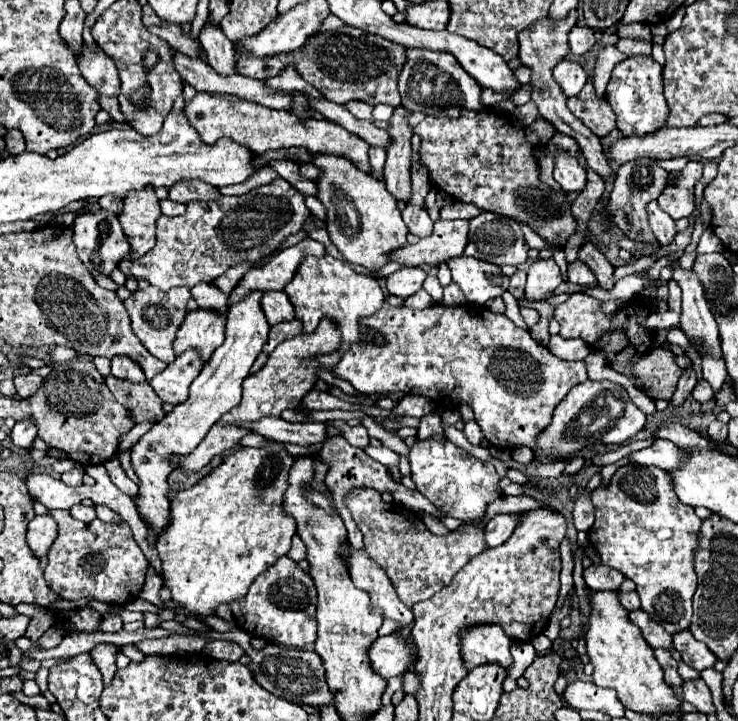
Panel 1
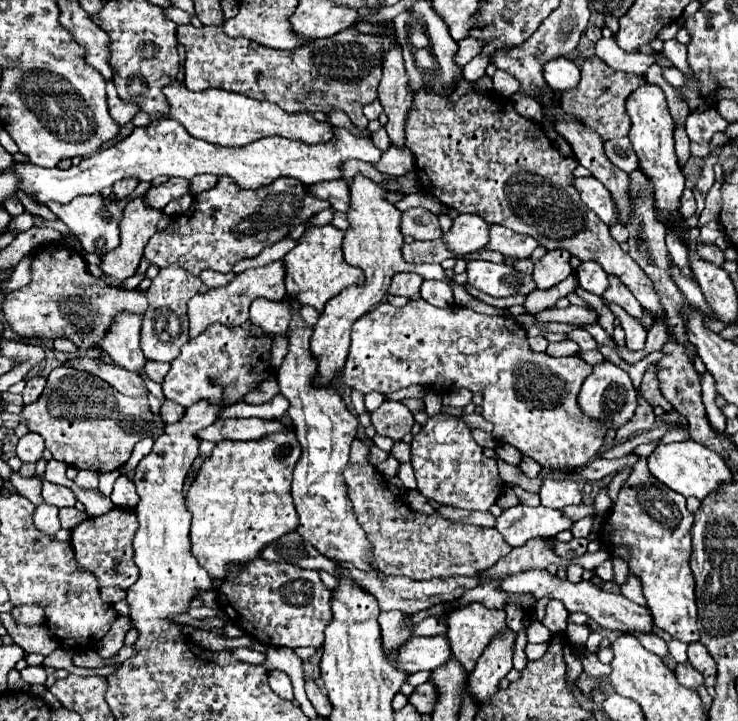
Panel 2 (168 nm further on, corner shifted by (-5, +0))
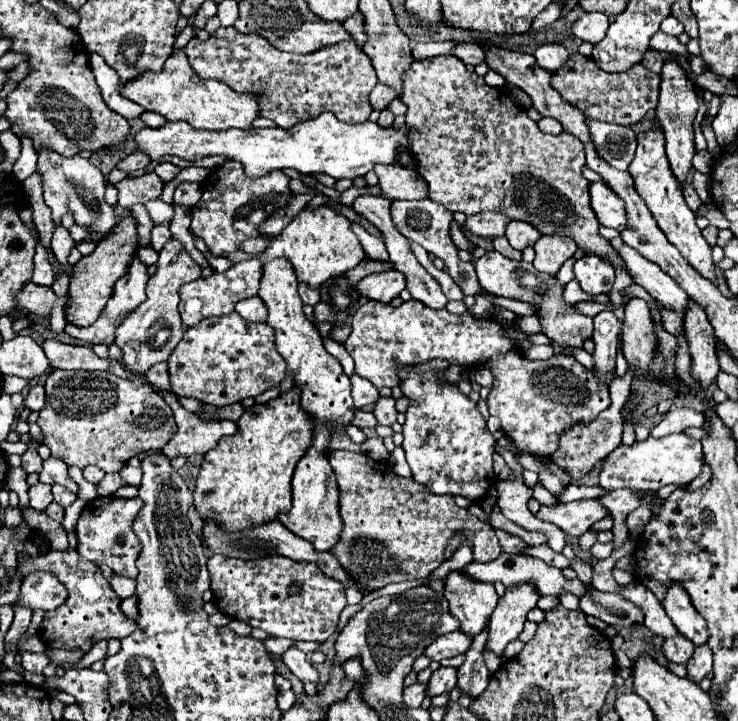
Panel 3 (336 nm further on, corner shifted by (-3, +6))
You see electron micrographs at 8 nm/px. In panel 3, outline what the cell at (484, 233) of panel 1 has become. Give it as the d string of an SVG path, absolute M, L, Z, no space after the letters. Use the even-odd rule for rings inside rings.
M512 220L506 228L506 238L514 250L524 250L528 246L534 246L534 242L540 238L540 232L522 220Z

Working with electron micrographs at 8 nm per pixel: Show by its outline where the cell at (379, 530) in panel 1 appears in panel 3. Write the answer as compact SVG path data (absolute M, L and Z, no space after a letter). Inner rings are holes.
M334 450L328 462L340 488L342 518L340 538L330 552L356 584L380 590L392 582L426 578L444 562L444 548L456 532L462 532L474 544L476 562L488 562L502 554L492 526L456 506L454 496L436 496L412 478L394 474L390 464L374 462L360 452Z

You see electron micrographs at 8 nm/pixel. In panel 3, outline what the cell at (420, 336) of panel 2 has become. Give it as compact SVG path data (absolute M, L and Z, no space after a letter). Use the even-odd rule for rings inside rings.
M418 300L390 306L382 302L364 302L352 316L352 334L346 350L354 358L354 372L370 380L376 388L398 384L396 368L400 364L422 364L434 358L446 358L458 366L484 366L494 374L490 392L490 414L498 416L502 430L526 452L542 452L550 456L558 450L560 434L574 424L588 424L610 406L608 388L600 388L592 372L588 372L572 356L556 354L548 360L530 362L514 348L516 344L502 334L496 318L476 320L470 312L454 316L448 310L426 308Z

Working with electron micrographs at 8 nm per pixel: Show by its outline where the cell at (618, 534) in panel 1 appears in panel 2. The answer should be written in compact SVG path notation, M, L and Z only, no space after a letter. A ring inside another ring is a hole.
M640 458L620 488L616 504L604 516L598 536L610 552L610 558L626 560L630 574L640 578L646 606L654 614L658 628L682 642L696 642L700 638L696 626L696 582L690 570L692 524L694 514L688 512L686 498L674 494L674 490L666 490L666 486L646 470L646 458Z

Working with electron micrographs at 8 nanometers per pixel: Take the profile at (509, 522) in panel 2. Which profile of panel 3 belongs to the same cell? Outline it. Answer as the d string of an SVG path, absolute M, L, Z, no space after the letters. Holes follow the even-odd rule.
M578 500L562 504L558 502L554 508L542 506L538 512L540 520L552 522L568 534L582 536L594 522L610 516L610 510L600 504L600 500Z

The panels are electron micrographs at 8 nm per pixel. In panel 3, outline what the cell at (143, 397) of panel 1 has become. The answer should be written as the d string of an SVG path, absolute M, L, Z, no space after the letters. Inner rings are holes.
M54 338L42 342L42 350L46 352L52 368L60 370L108 370L108 360L98 358L92 348L62 344Z

